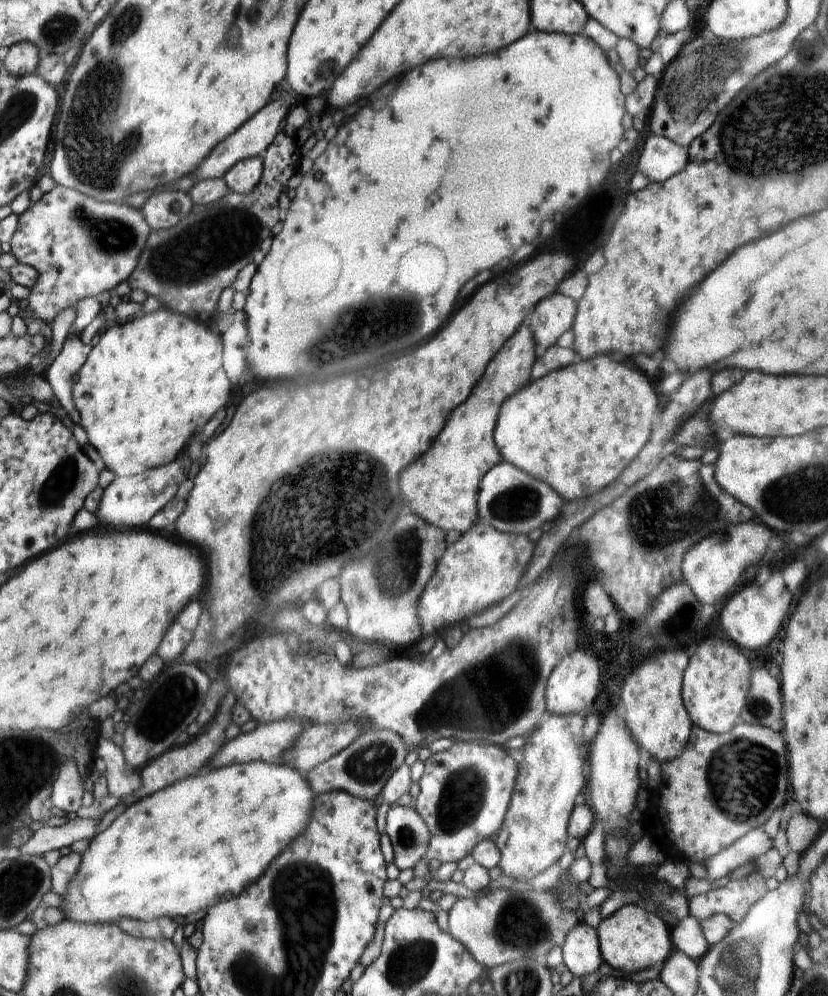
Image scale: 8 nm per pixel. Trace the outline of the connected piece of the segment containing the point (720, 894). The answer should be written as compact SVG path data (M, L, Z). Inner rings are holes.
M757 870L744 880L731 880L723 888L688 897L690 915L700 921L716 915L726 915L737 925L744 920L752 904L764 898L767 891L765 878Z

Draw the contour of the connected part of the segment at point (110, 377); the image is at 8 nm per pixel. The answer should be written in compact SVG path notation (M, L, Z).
M161 306L159 309L152 313L142 314L140 317L130 319L123 322L124 324L117 323L116 326L108 328L102 334L100 341L94 346L86 359L86 362L72 386L72 398L74 398L74 404L76 410L80 412L80 424L86 432L90 444L98 450L100 458L104 460L106 468L112 470L116 477L134 476L134 474L142 474L148 469L161 468L176 458L178 452L184 450L184 444L204 427L204 424L218 412L218 408L226 406L228 402L228 396L230 396L230 380L228 376L224 374L222 368L222 336L218 332L212 332L206 326L203 320L192 320L187 315L182 313L176 313Z

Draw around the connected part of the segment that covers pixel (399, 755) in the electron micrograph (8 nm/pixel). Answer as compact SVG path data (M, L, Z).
M372 728L357 736L350 746L302 775L308 786L311 786L314 796L342 791L364 800L374 800L382 792L388 778L402 766L404 758L409 753L408 750L397 732Z

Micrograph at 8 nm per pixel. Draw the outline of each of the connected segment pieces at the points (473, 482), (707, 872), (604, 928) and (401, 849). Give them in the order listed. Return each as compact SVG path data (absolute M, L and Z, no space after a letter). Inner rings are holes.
M558 292L542 299L530 312L530 319L502 345L496 356L486 366L482 378L474 385L470 396L450 416L432 444L432 448L400 472L400 492L411 512L428 524L449 532L463 532L480 520L478 492L482 476L502 461L500 450L494 442L493 430L504 400L530 383L532 367L547 348L564 332L572 328L576 318L577 303Z
M763 827L748 831L740 840L737 840L730 848L714 854L712 858L704 862L689 863L690 876L698 880L718 880L728 876L737 868L747 862L754 862L757 858L764 856L772 848L773 839L764 832Z
M625 904L610 916L602 919L596 929L600 954L614 973L627 976L647 968L662 967L673 953L671 927L660 916L638 905Z
M414 805L391 806L386 814L386 832L394 850L393 862L400 872L414 869L430 842L430 830Z

